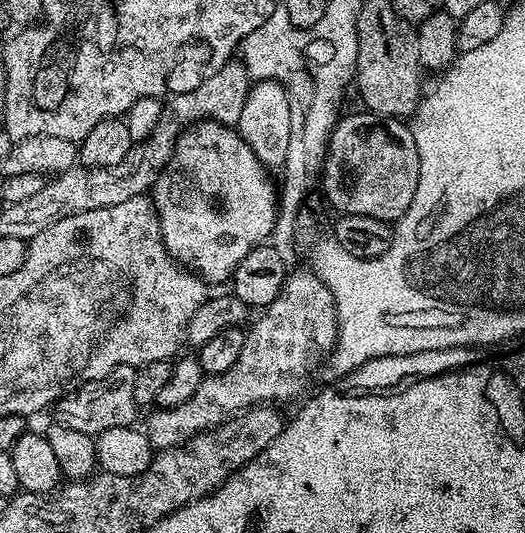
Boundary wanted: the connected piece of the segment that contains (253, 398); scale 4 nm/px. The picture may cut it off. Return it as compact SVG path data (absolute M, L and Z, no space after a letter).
M292 269L277 300L273 300L273 304L266 306L260 314L263 315L256 322L254 319L250 323L246 331L245 348L241 348L241 356L237 356L237 364L233 364L229 372L204 377L197 392L193 392L185 404L156 409L156 414L145 425L145 433L152 447L177 446L195 434L202 434L227 422L252 406L287 402L306 388L311 378L315 342L331 348L337 341L335 301L329 288L314 270Z

